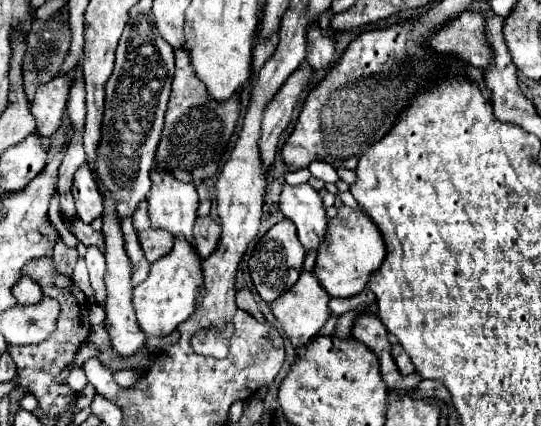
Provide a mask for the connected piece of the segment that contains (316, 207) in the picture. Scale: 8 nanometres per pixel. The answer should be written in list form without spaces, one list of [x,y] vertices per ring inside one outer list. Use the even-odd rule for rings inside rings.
[[[284,184],[280,194],[280,212],[298,228],[298,238],[306,252],[318,250],[326,238],[328,216],[322,198],[310,184]]]

